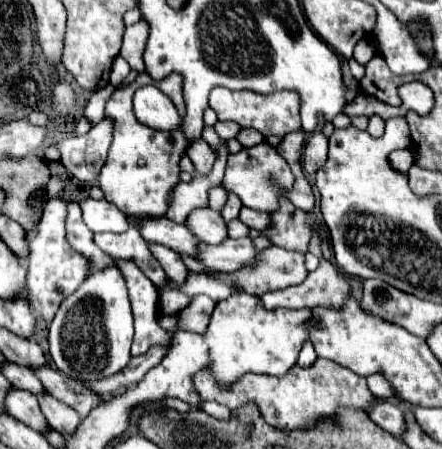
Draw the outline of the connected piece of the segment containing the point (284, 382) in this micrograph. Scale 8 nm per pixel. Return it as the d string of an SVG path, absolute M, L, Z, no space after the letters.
M316 358L316 362L308 368L300 368L296 364L280 378L268 374L244 374L230 388L218 386L218 380L214 378L214 374L210 374L210 370L200 370L198 374L194 374L194 388L198 388L202 400L214 400L218 404L228 406L230 410L252 400L258 404L264 420L270 426L282 428L286 432L294 428L308 428L320 418L334 416L340 406L368 410L368 404L372 400L372 394L366 386L366 378L326 358Z

